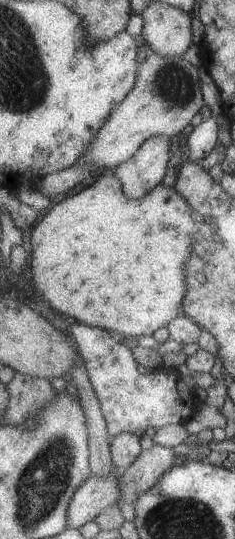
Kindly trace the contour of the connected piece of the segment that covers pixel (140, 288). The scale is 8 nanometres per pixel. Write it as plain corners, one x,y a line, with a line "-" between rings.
116,172
102,175
92,185
86,186
76,195
63,200
58,199
44,212
39,223
32,227
32,231
28,234
28,243
32,245
31,271
33,274
34,297
42,297
44,303
48,303
54,311
62,313
71,322
75,321
89,326
109,329
119,332
121,335
134,335
134,337
152,335
160,327
167,326
175,317
184,313
187,289
192,284
188,275
186,275
184,265
193,256
192,253
195,253
192,246
196,245
196,241
200,241
200,226
196,225
194,209
188,203
188,199
178,193
174,187
166,187
164,184
160,184
152,189
148,195
144,195
140,199
132,199
124,193
123,182
120,181

